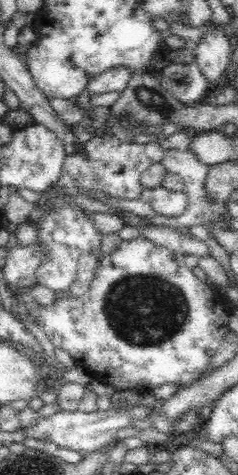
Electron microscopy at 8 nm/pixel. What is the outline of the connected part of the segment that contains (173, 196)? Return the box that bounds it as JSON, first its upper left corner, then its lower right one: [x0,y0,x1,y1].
[139,186,189,217]

